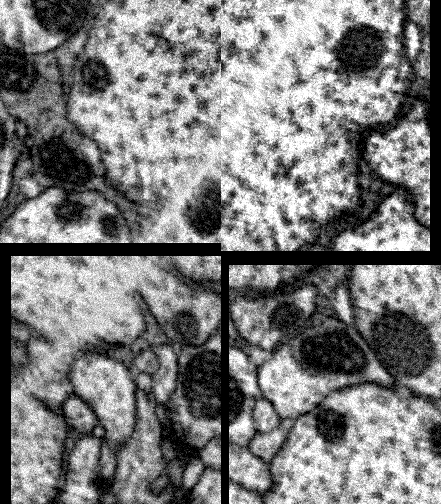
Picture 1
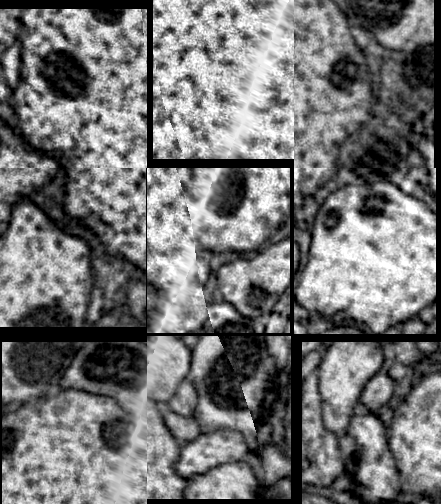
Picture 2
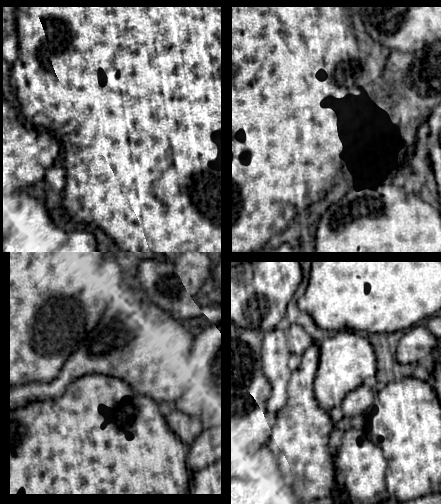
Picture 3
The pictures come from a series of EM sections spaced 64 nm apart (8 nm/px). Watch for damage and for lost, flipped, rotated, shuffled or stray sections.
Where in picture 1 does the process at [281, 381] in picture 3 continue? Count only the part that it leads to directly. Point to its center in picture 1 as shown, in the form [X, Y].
[164, 381]

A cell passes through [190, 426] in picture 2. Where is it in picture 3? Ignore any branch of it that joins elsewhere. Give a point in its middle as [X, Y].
[188, 428]

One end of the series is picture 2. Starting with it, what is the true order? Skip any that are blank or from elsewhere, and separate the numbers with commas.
2, 1, 3

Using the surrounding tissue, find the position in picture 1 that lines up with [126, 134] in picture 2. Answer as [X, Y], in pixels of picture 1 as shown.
[296, 109]

